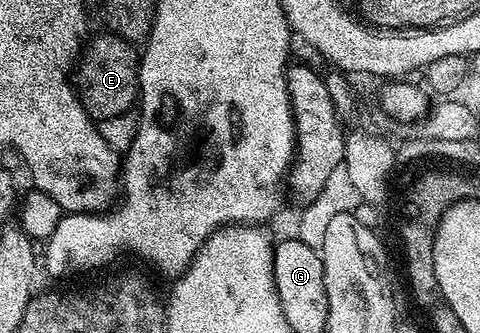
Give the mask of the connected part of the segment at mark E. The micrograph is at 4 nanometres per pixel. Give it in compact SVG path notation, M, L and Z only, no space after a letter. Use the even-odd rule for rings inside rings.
M104 34L90 38L75 68L75 86L81 104L84 111L97 123L128 114L134 108L140 94L139 53L136 46L115 34Z

